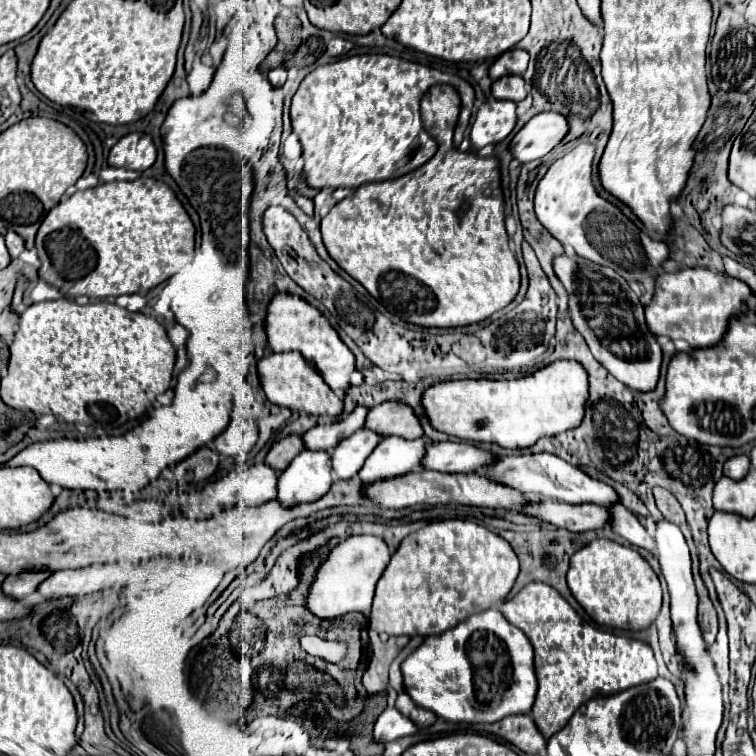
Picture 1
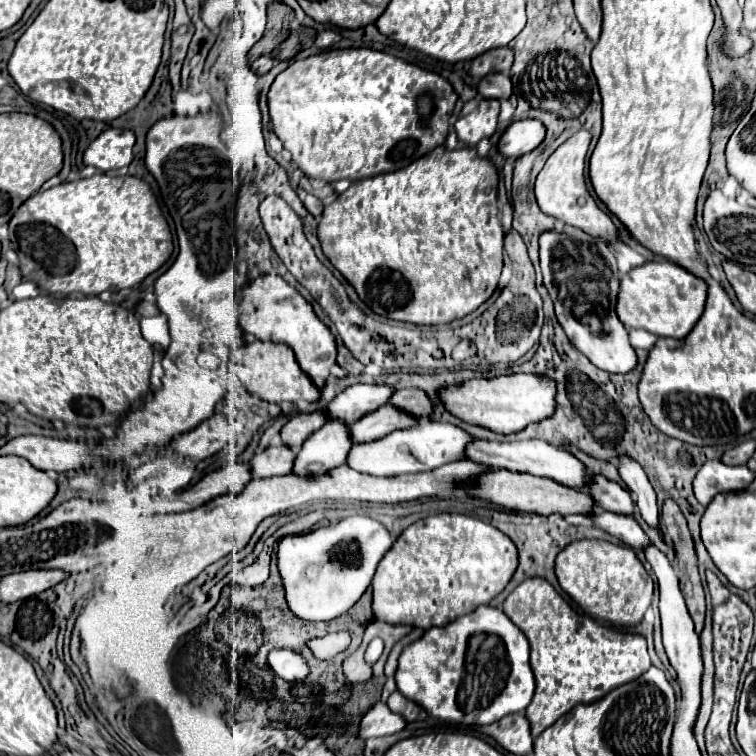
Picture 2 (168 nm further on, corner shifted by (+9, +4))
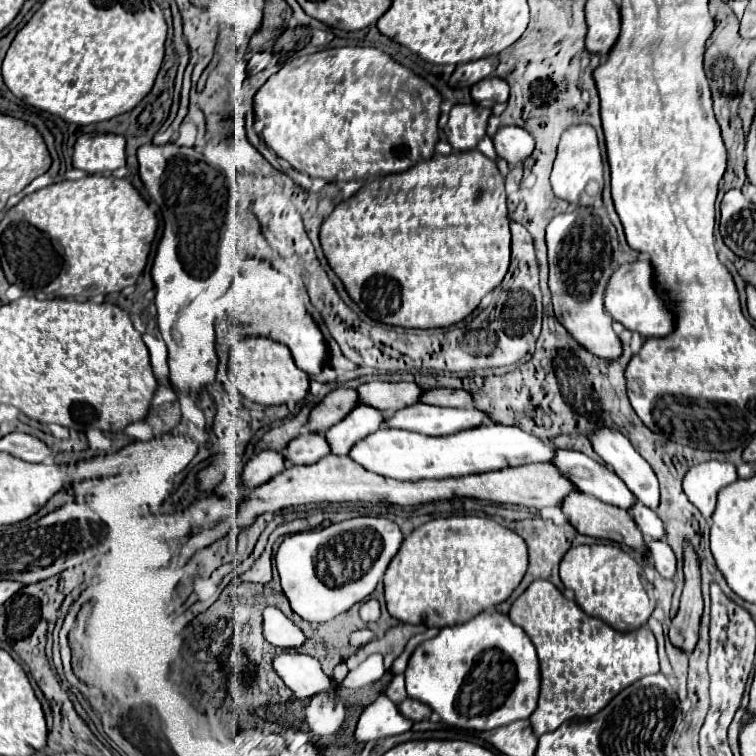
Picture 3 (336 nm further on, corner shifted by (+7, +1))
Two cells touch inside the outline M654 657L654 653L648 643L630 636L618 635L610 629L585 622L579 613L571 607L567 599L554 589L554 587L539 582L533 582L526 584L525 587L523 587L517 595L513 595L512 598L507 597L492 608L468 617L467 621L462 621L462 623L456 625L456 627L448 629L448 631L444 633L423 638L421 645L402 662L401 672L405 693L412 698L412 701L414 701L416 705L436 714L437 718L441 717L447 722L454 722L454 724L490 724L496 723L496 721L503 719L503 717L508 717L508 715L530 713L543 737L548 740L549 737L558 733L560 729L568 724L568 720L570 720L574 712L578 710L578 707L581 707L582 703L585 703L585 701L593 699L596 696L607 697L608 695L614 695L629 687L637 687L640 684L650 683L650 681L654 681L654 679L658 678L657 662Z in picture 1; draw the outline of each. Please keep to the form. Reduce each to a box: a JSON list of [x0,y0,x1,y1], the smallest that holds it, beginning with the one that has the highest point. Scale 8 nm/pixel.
[[496,582,659,740],[401,606,538,724]]

